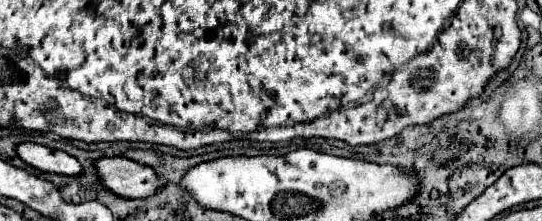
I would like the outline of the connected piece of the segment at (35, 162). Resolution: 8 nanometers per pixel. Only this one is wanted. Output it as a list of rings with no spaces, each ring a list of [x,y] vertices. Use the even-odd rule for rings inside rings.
[[[22,143],[16,147],[20,159],[24,159],[34,169],[44,173],[60,173],[60,175],[80,175],[82,165],[76,157],[68,155],[60,149],[50,149],[38,143]]]

